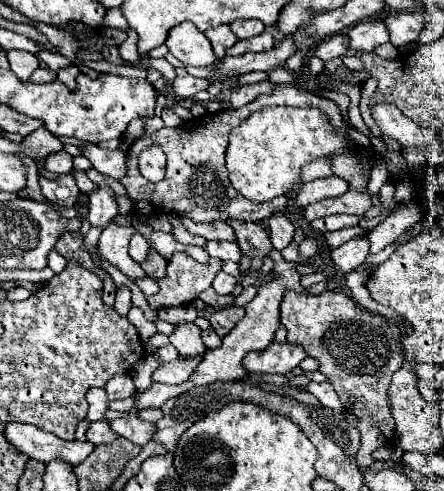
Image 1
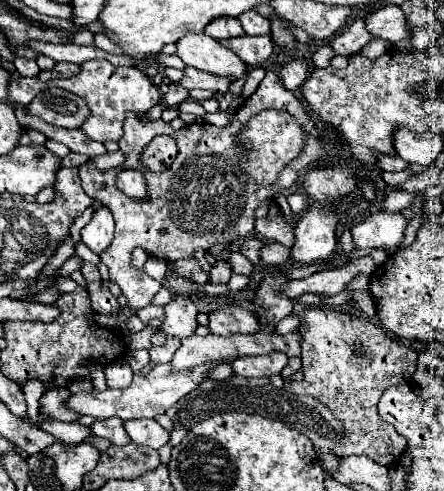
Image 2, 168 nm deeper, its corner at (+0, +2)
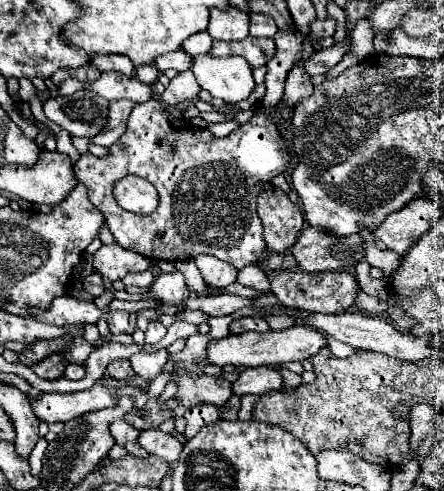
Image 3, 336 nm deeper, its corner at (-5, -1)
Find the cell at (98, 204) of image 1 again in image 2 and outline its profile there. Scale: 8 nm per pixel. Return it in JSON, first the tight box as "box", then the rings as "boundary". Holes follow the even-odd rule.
{"box":[81,207,113,253],"boundary":[[[101,207],[93,213],[91,221],[83,227],[81,231],[81,239],[83,243],[95,251],[95,253],[101,253],[105,251],[105,247],[109,247],[111,239],[113,239],[113,215],[109,211],[109,207]]]}

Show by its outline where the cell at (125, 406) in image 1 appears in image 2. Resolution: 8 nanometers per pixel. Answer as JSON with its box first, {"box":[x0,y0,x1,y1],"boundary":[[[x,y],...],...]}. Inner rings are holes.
{"box":[40,387,82,422],"boundary":[[[67,387],[61,389],[53,389],[43,393],[40,398],[40,411],[51,415],[54,419],[63,422],[74,422],[78,420],[82,414],[76,413],[66,407],[65,401],[63,399],[63,390],[69,390]]]}

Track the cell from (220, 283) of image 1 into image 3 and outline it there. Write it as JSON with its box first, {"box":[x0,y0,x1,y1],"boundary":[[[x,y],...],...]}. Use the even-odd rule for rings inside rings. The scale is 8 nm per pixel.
{"box":[194,254,238,288],"boundary":[[[198,254],[198,256],[194,256],[194,260],[196,260],[196,266],[200,268],[206,284],[210,284],[210,286],[222,288],[236,280],[238,270],[234,266],[230,266],[228,262],[222,262],[210,254]]]}

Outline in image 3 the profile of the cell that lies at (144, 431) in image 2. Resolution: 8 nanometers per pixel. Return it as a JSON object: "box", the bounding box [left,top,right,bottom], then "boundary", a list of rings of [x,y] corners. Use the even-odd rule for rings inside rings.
{"box":[138,430,184,464],"boundary":[[[144,430],[138,440],[140,440],[140,446],[144,450],[164,458],[170,464],[178,462],[178,456],[180,456],[180,452],[184,448],[184,444],[178,442],[172,434],[164,434],[160,430]]]}

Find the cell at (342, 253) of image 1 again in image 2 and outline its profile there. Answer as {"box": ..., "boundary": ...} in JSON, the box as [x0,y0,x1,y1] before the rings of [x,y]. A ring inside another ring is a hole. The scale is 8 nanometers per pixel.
{"box":[351,211,407,251],"boundary":[[[377,211],[373,217],[369,217],[369,221],[363,221],[351,227],[353,243],[357,249],[363,249],[363,251],[371,251],[377,247],[395,249],[403,239],[405,227],[407,227],[407,221],[401,217],[401,213]]]}

